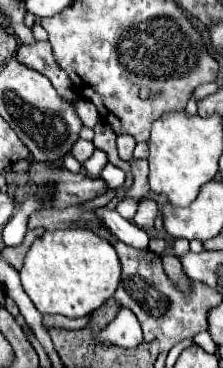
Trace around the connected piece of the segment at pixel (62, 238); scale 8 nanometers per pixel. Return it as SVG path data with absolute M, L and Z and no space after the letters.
M68 228L44 232L32 242L20 270L20 280L24 292L42 314L82 318L98 310L116 292L120 274L120 260L110 242L90 230Z

